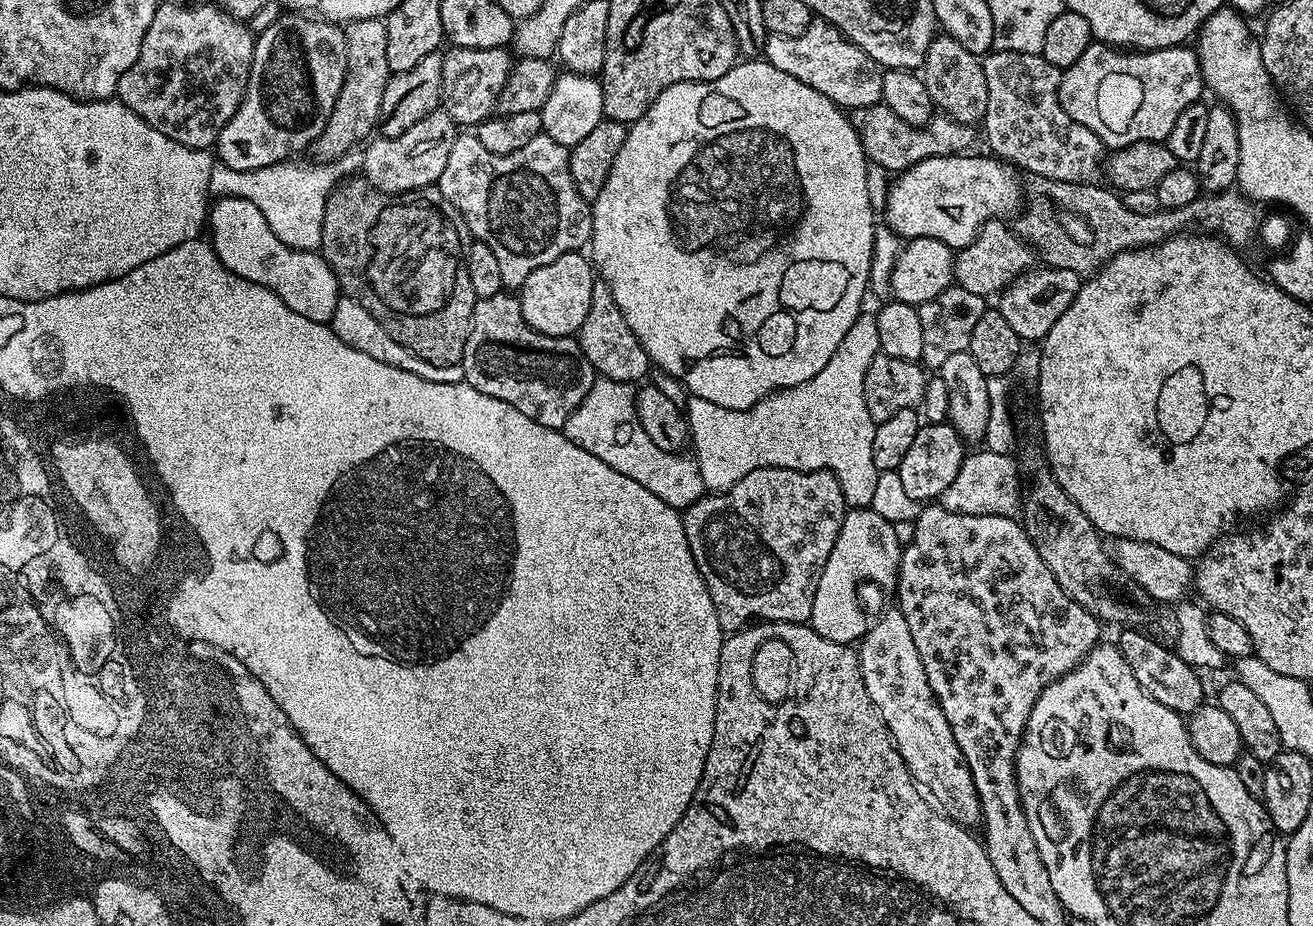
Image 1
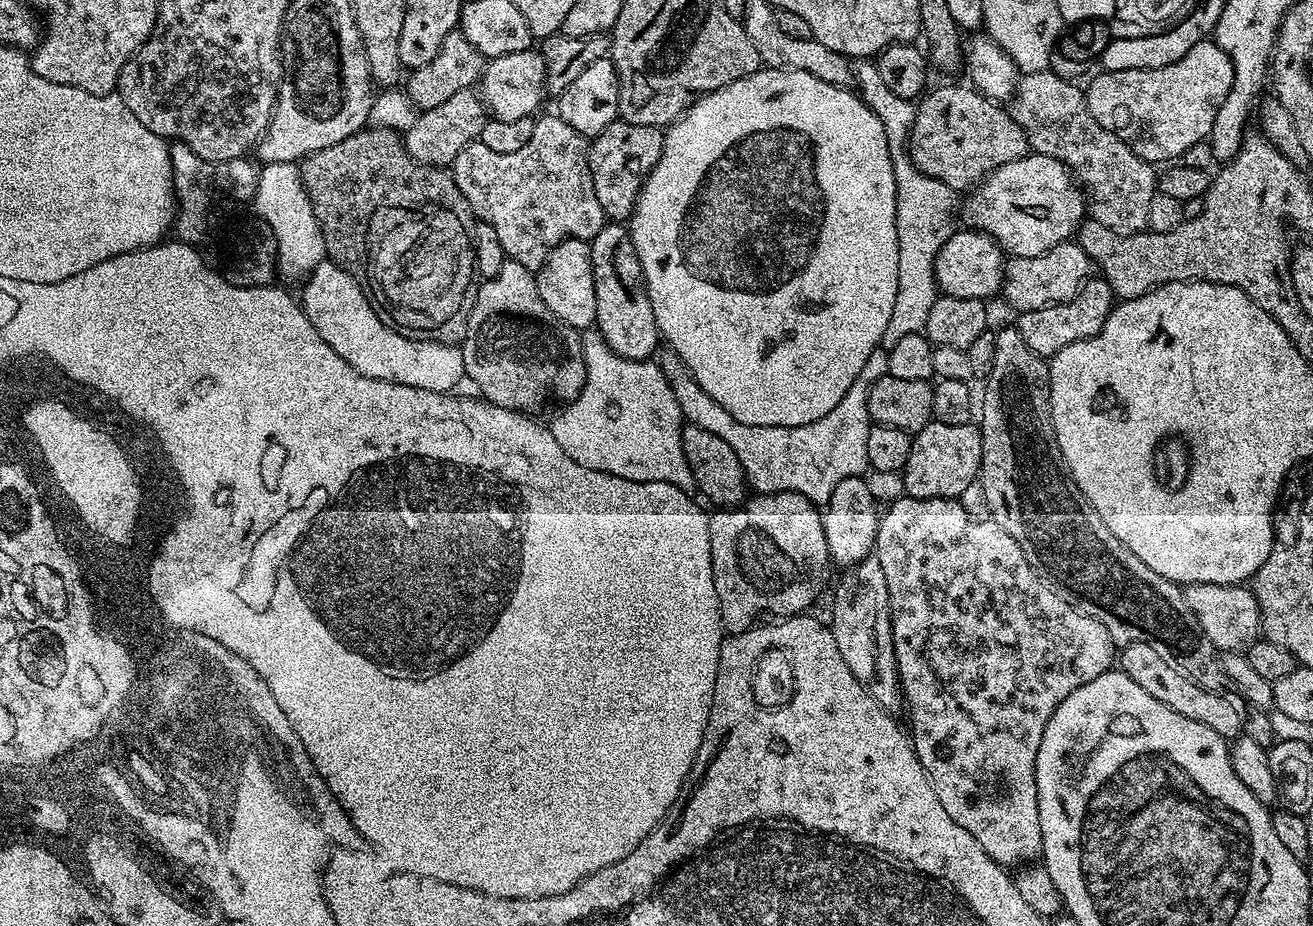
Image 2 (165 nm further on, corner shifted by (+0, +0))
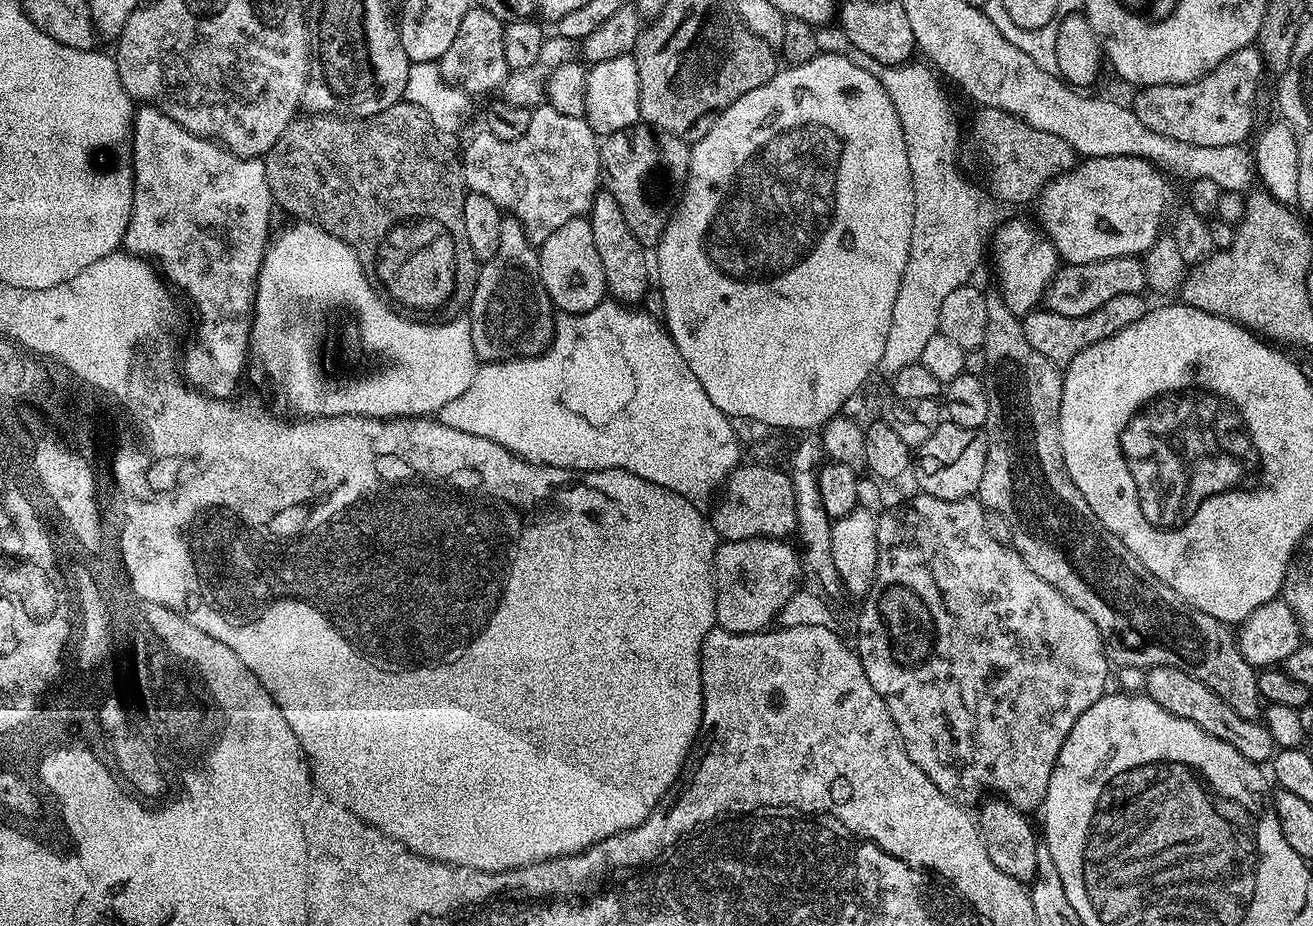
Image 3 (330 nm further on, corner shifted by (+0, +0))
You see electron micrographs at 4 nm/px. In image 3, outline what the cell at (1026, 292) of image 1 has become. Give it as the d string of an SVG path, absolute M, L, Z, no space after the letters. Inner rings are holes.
M1118 294L1106 302L1106 306L1098 306L1090 314L1082 318L1066 318L1066 314L1054 314L1047 310L1027 312L1021 319L1020 325L1034 350L1042 354L1052 364L1066 366L1082 350L1094 346L1094 342L1102 342L1102 338L1110 338L1118 330L1138 322L1150 311L1150 304L1144 301L1141 294Z

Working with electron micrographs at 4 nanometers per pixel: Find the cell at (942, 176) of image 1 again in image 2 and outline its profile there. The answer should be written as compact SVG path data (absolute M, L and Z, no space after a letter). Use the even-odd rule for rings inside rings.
M1035 154L998 166L967 196L965 225L987 232L1012 258L1041 256L1054 246L1071 241L1086 216L1086 196L1072 173L1054 158Z

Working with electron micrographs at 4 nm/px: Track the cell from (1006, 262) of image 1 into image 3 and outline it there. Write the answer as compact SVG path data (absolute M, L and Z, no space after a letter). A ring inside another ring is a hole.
M1119 256L1089 264L1064 264L1052 279L1046 293L1047 311L1066 314L1066 318L1082 318L1098 306L1106 306L1118 294L1141 294L1145 291L1148 275L1137 257Z

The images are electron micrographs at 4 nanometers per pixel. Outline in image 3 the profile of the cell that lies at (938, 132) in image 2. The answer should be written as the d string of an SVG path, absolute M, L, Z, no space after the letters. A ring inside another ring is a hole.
M981 107L979 111L972 124L972 136L988 163L988 180L998 199L1008 204L1031 205L1055 176L1070 171L1077 163L1076 151L1058 134L1034 130L1025 120L997 108Z

